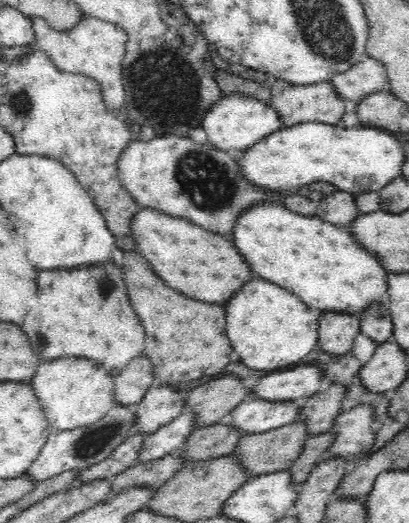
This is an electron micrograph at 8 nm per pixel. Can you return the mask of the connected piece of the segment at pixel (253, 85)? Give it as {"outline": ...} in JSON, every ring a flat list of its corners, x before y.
{"outline":[[222,68,217,69,214,72,215,80,222,90,223,94,231,96,235,93,241,93,247,95,247,97,259,99,261,102,267,102,267,105,271,104,272,91,267,86,261,86,257,84,255,80,242,78,229,71,225,71]]}

